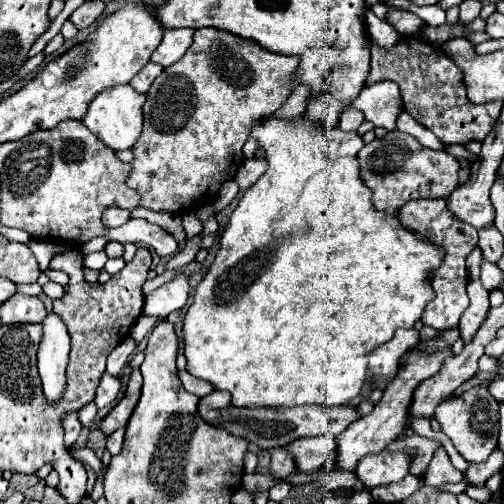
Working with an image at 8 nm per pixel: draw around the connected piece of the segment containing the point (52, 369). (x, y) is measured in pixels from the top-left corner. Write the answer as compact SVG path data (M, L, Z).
M48 312L42 322L44 336L40 340L38 350L38 372L42 378L42 388L48 402L60 400L66 384L66 364L70 352L70 336L66 332L66 324L56 312Z

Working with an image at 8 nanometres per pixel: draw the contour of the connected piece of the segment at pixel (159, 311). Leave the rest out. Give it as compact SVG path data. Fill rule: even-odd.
M178 276L178 280L172 280L146 296L144 314L166 318L170 312L180 310L186 304L186 300L188 300L188 278Z

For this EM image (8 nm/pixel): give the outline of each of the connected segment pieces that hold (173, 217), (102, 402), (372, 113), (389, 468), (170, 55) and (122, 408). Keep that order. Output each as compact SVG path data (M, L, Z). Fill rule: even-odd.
M138 206L138 208L132 208L130 216L132 216L132 218L146 218L148 222L158 224L160 228L164 228L166 232L170 232L170 234L178 240L178 244L182 244L182 242L186 240L186 232L184 232L184 228L182 228L182 220L180 220L180 216L178 216L178 214L150 212L150 210L146 210L146 208L140 208L140 206Z
M104 374L102 380L100 380L100 386L96 388L96 398L94 398L94 404L98 408L104 408L108 404L112 404L116 400L120 392L120 380L110 376L110 374Z
M388 80L366 86L349 105L360 110L374 126L386 130L394 130L396 116L402 112L398 84Z
M382 450L380 454L366 456L364 460L360 460L356 476L364 484L364 490L372 492L376 486L400 482L408 474L408 464L410 464L408 454L402 452L390 454Z
M190 28L166 30L160 46L152 54L152 62L162 64L164 68L178 62L186 54L186 50L190 48L192 34L194 34L194 30L190 30Z
M132 370L124 398L112 408L112 412L100 424L104 434L112 434L118 428L126 428L126 424L140 400L140 392L142 392L142 374L140 374L140 370Z

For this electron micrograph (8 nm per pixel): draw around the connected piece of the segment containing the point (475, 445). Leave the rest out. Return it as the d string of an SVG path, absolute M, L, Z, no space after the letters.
M482 382L466 392L462 396L448 396L438 404L438 410L434 418L440 422L442 432L452 440L454 448L468 460L468 462L484 462L488 454L498 446L498 402L494 396L490 396L490 390L486 388L490 382Z

